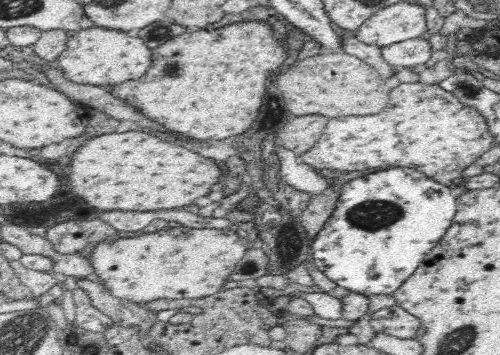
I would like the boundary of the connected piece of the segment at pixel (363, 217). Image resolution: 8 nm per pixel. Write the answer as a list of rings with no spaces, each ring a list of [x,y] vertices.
[[[391,168],[355,177],[343,184],[337,192],[332,215],[310,243],[311,260],[329,280],[350,292],[361,293],[367,298],[375,294],[393,296],[451,228],[457,210],[457,199],[452,186],[441,184],[411,168]]]

